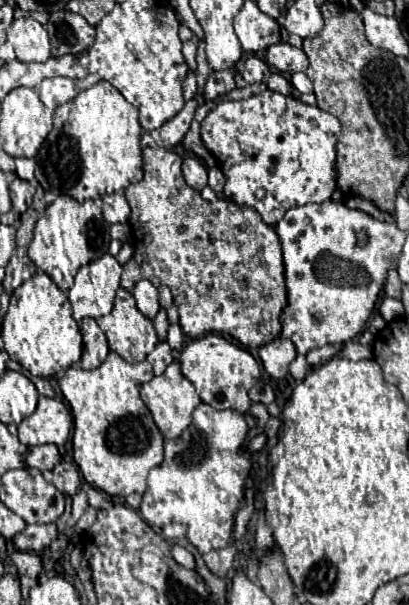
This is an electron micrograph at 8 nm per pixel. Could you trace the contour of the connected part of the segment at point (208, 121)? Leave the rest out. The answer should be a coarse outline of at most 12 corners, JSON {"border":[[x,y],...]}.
{"border":[[266,89],[200,133],[224,195],[276,225],[332,197],[340,121]]}

